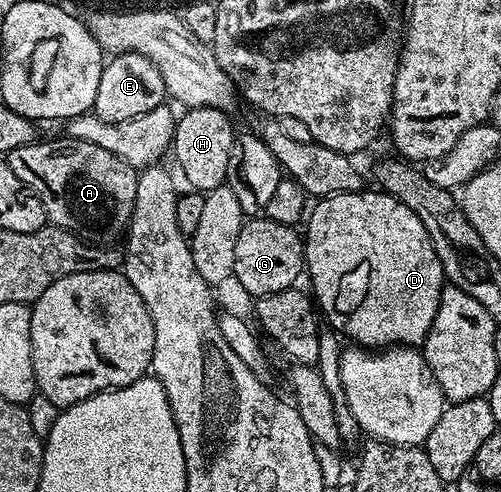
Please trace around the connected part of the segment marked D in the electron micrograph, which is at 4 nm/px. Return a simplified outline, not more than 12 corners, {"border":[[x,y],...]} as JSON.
{"border":[[381,190],[309,209],[321,315],[367,350],[418,346],[444,277]]}

